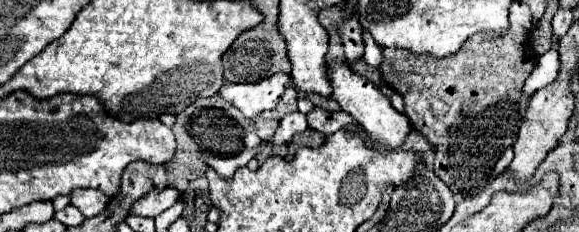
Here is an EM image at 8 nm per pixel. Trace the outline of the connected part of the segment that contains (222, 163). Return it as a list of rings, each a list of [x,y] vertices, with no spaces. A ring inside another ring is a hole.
[[[259,147],[245,148],[237,156],[230,156],[229,158],[204,152],[201,154],[201,160],[209,167],[215,168],[223,178],[231,178],[237,168],[245,166],[258,152]]]

